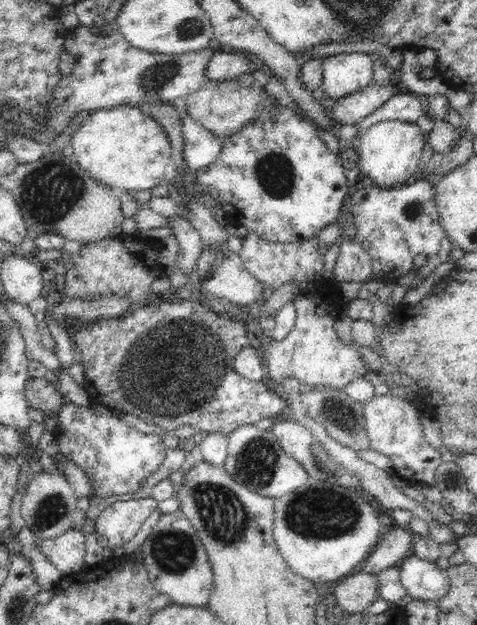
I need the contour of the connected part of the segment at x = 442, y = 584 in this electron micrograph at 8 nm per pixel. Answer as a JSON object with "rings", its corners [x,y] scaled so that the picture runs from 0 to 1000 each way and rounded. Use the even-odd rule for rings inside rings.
{"rings":[[[862,885],[834,902],[834,909],[847,942],[868,958],[918,963],[943,942],[933,912],[914,899],[881,894]]]}

